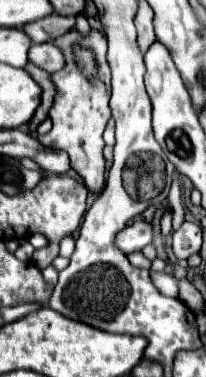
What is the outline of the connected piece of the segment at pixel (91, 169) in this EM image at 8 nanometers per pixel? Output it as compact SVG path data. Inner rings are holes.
M75 29L65 33L63 37L59 37L55 41L65 59L67 59L67 65L65 69L53 73L53 83L57 85L57 97L55 97L55 103L49 111L49 117L53 121L53 129L45 135L39 135L37 139L43 143L43 145L49 145L49 147L55 147L55 149L65 149L71 157L71 167L77 171L77 175L83 179L85 187L89 189L89 193L95 193L95 195L101 195L101 191L105 189L105 159L103 159L103 131L105 131L105 125L111 117L111 107L109 107L109 97L111 97L111 71L109 71L109 65L105 61L105 53L107 53L107 41L105 41L105 35L101 31L91 31L89 37L81 37ZM75 47L85 47L85 49L91 49L93 55L95 55L95 61L97 61L97 73L93 77L93 81L89 77L85 77L79 67L77 67L77 57L75 57Z

